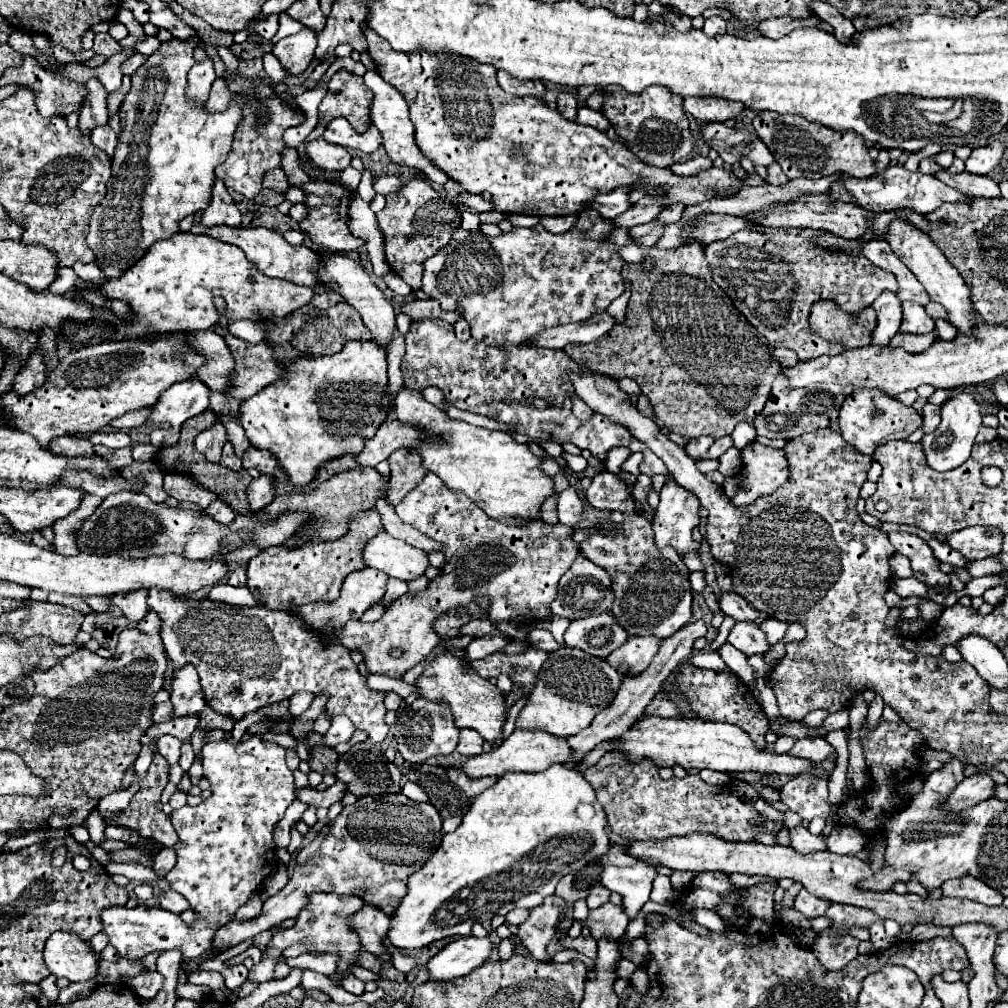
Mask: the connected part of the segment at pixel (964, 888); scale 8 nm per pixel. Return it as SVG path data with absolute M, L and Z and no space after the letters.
M958 877L958 879L950 879L942 885L942 895L944 897L960 897L960 899L972 899L972 901L980 901L984 905L1002 905L1002 895L998 891L994 891L992 887L988 887L986 883L982 883L976 877Z

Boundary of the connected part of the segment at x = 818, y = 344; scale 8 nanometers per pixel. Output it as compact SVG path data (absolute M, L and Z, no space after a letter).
M746 228L726 241L710 243L706 247L706 259L714 281L750 325L756 327L770 345L794 349L800 361L820 355L840 355L844 351L838 341L826 341L812 333L808 317L814 303L832 299L840 309L848 311L848 315L858 317L882 291L898 293L900 289L892 273L864 257L859 240L844 239L825 231L810 233L799 228L763 228L761 232Z

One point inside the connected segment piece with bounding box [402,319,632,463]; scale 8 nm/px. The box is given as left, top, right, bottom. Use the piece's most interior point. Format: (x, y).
(478, 378)

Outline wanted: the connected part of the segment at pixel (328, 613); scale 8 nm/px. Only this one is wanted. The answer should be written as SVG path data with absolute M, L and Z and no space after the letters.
M362 569L362 571L354 571L346 577L344 585L342 585L342 593L340 593L340 599L332 601L332 603L310 603L310 605L304 605L302 609L292 609L292 613L300 615L304 621L308 621L308 625L312 625L312 629L318 629L320 635L324 635L326 639L332 637L332 639L338 639L336 631L340 627L344 627L346 621L350 619L360 619L362 613L372 607L374 603L378 603L384 593L386 593L386 583L388 583L388 575L386 573L380 573L376 569Z

